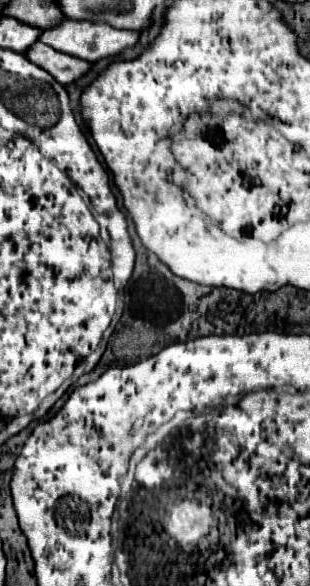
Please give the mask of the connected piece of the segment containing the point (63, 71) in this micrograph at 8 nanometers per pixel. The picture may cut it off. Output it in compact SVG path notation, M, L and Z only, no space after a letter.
M42 42L32 44L32 48L28 48L26 56L34 64L40 64L40 68L46 68L56 80L60 80L60 84L72 84L78 78L86 76L92 68L92 62L74 58L70 54L62 54Z

